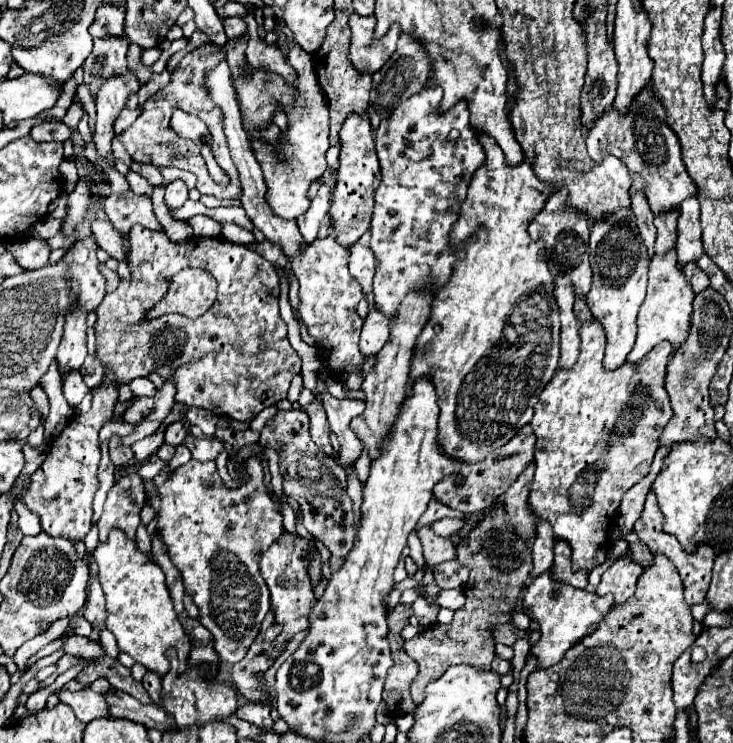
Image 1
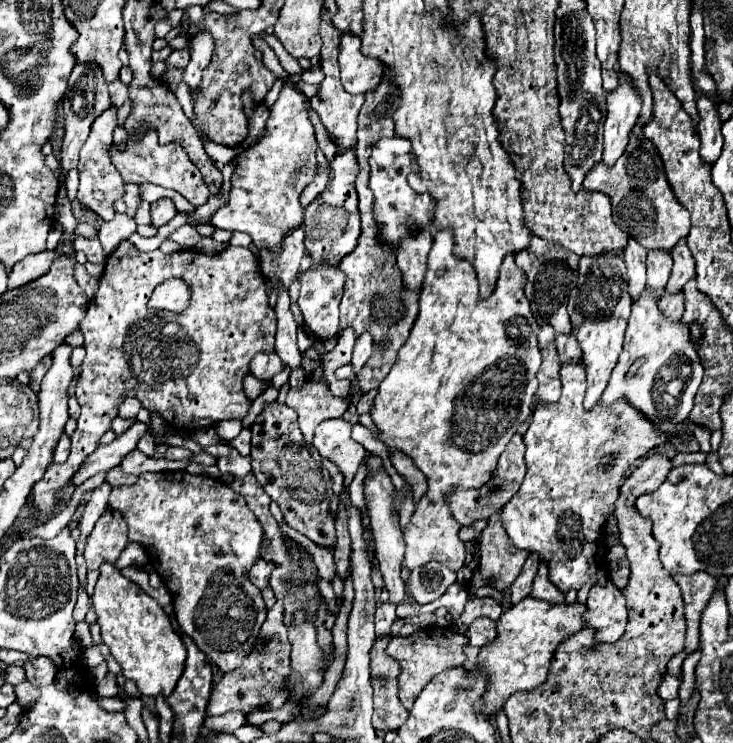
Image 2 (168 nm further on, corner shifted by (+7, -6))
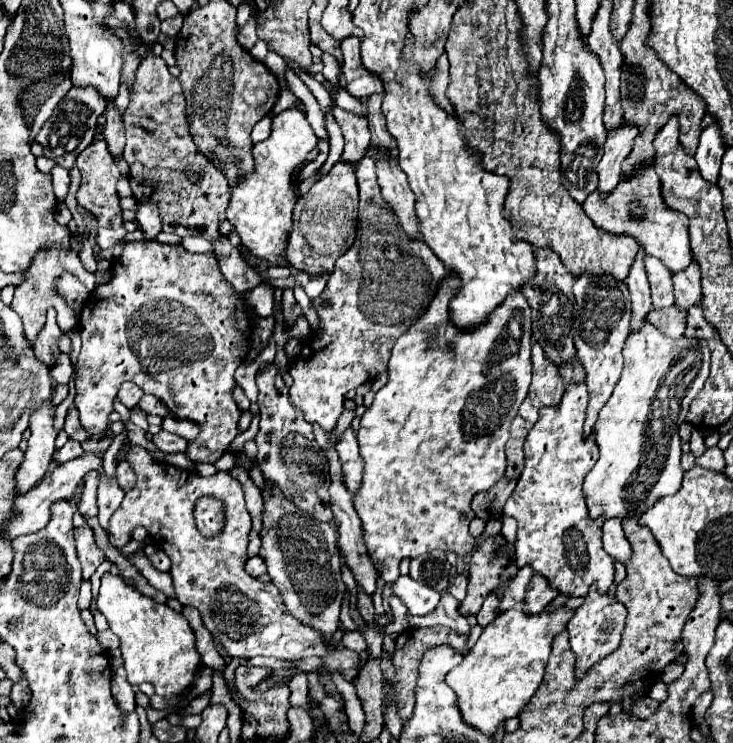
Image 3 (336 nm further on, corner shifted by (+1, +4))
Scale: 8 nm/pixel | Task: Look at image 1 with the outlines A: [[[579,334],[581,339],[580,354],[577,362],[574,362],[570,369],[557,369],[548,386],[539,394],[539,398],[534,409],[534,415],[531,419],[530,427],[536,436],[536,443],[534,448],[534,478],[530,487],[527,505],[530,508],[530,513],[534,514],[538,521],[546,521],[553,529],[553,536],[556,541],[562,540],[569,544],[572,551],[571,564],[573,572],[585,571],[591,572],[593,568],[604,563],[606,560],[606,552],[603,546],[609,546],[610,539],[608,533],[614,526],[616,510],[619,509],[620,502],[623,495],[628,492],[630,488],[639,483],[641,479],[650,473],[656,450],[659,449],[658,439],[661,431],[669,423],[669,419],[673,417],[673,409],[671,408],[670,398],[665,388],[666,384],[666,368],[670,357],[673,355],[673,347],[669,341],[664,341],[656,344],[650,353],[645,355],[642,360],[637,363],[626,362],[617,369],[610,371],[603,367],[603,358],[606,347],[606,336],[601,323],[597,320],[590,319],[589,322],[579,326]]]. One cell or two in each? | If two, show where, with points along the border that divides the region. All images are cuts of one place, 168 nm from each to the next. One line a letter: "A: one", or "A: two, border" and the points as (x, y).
A: one

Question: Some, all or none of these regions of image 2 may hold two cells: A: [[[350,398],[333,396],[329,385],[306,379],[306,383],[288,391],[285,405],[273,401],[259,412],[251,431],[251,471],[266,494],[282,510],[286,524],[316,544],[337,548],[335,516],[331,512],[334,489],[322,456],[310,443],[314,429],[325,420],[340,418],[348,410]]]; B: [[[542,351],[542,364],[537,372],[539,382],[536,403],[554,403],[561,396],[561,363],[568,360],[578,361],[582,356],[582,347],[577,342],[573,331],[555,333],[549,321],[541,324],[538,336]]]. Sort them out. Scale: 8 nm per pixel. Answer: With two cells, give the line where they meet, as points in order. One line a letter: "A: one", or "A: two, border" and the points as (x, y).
A: two, border (285, 405), (287, 404), (295, 412), (299, 430), (309, 444)
B: two, border (556, 334), (554, 340), (560, 363)

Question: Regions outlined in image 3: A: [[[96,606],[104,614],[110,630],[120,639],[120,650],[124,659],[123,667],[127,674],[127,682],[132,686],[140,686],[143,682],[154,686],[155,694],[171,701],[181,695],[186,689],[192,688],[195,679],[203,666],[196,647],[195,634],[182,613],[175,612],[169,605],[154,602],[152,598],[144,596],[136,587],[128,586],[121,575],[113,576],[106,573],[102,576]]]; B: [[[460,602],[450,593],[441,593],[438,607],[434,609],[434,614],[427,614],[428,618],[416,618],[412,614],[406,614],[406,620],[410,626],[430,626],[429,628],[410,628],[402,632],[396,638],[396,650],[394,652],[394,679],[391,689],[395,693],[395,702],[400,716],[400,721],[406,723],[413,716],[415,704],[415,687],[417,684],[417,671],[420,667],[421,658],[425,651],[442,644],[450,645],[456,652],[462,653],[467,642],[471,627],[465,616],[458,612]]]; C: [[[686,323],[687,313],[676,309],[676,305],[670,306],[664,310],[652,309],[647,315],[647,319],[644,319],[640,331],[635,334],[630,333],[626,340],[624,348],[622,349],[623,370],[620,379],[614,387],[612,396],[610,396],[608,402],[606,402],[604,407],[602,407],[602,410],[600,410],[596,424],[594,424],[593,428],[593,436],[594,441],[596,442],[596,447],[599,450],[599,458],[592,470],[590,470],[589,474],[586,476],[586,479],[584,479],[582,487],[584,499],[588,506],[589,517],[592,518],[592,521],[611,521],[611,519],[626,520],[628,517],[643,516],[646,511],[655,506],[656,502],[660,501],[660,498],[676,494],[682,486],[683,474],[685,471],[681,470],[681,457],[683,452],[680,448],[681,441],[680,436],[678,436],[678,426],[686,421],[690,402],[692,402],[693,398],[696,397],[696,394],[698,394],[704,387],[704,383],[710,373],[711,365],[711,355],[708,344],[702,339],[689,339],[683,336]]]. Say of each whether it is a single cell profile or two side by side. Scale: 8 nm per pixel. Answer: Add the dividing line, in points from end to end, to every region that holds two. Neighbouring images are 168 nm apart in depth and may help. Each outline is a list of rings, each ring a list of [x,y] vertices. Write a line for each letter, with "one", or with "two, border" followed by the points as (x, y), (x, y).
A: one
B: two, border (430, 626), (434, 624), (449, 626), (467, 636)
C: two, border (646, 319), (669, 337), (678, 338), (682, 336)

